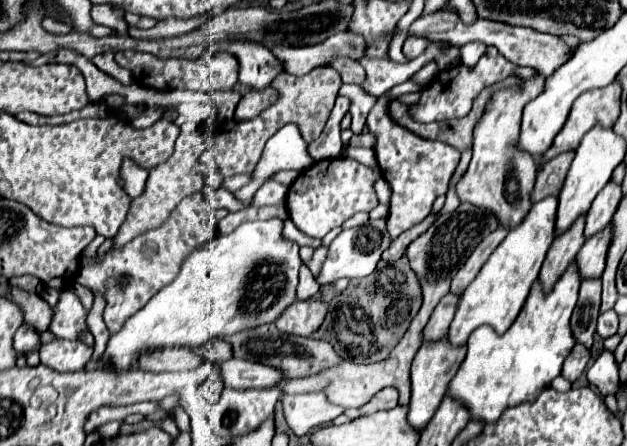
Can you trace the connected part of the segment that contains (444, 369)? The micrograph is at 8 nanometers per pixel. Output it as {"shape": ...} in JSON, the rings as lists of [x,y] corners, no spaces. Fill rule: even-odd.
{"shape":[[[448,336],[436,340],[436,342],[424,342],[422,348],[418,350],[414,362],[412,362],[412,400],[410,400],[410,414],[408,420],[412,422],[414,428],[422,430],[430,418],[434,416],[436,408],[440,406],[448,382],[454,378],[456,370],[460,368],[462,360],[466,354],[466,346],[452,346],[448,342]]]}

